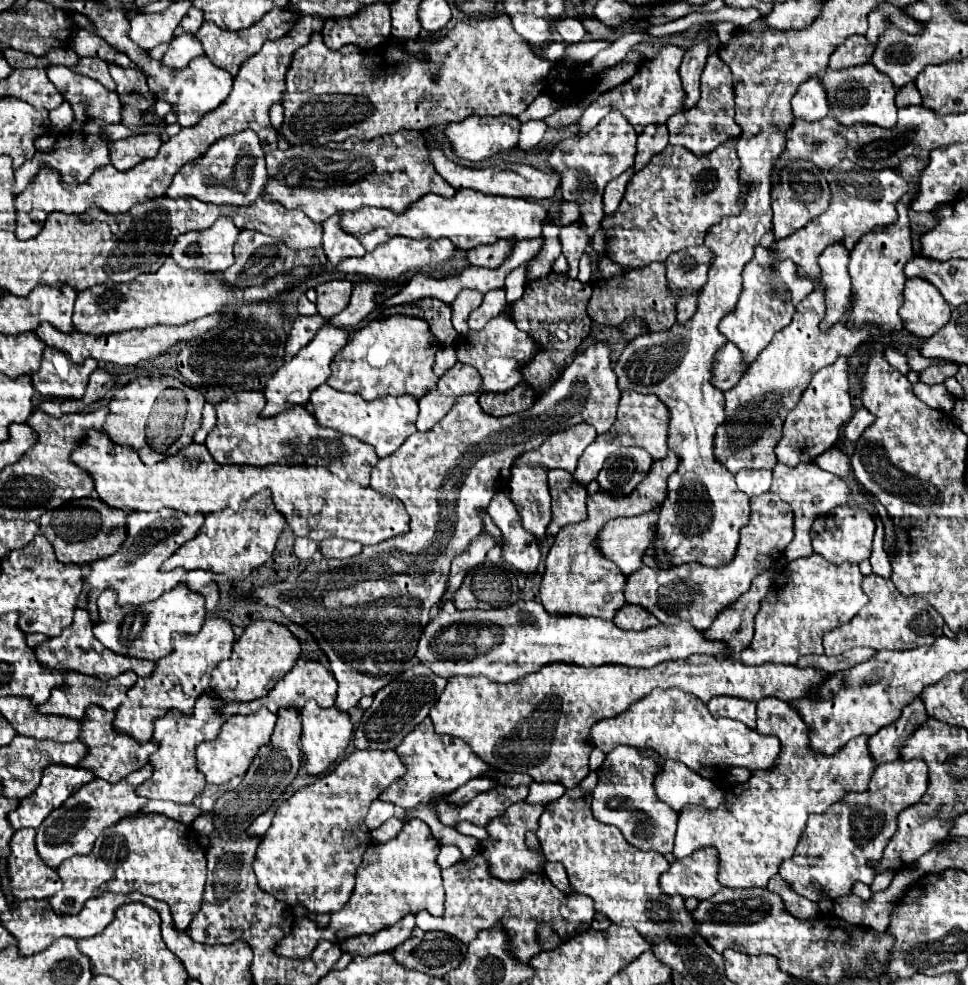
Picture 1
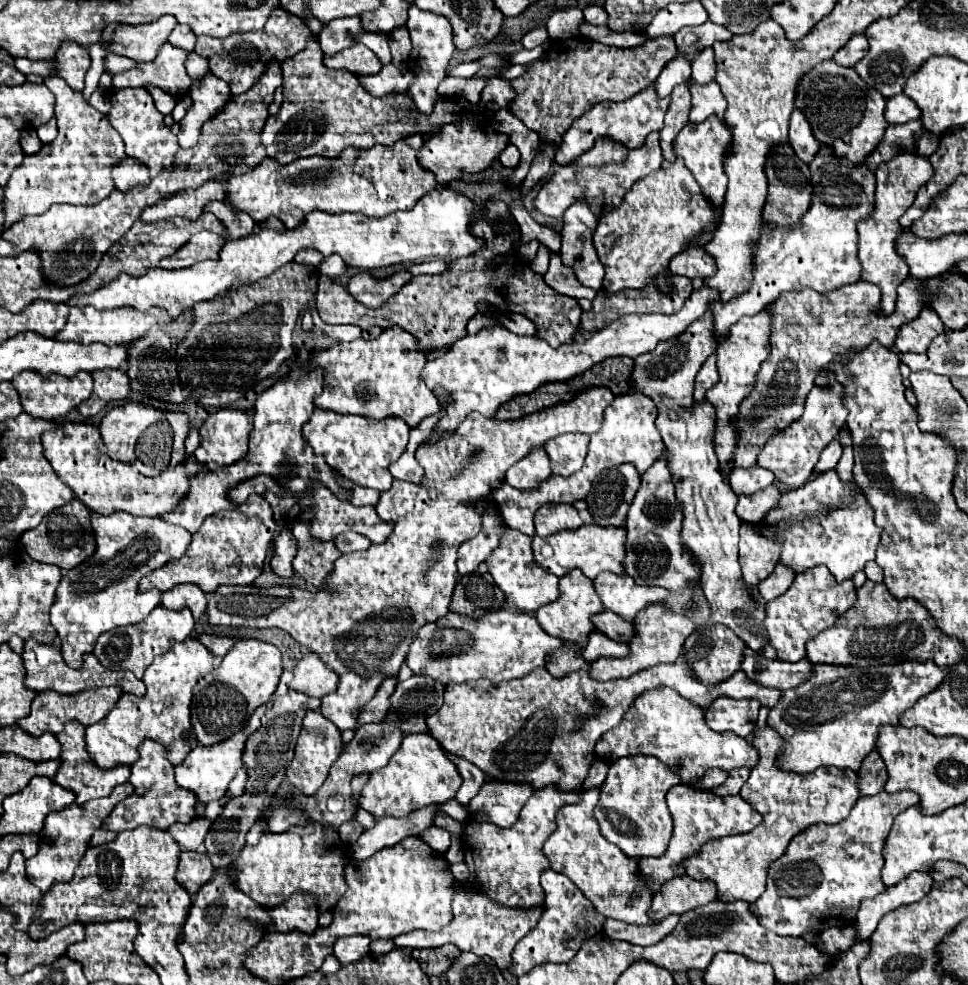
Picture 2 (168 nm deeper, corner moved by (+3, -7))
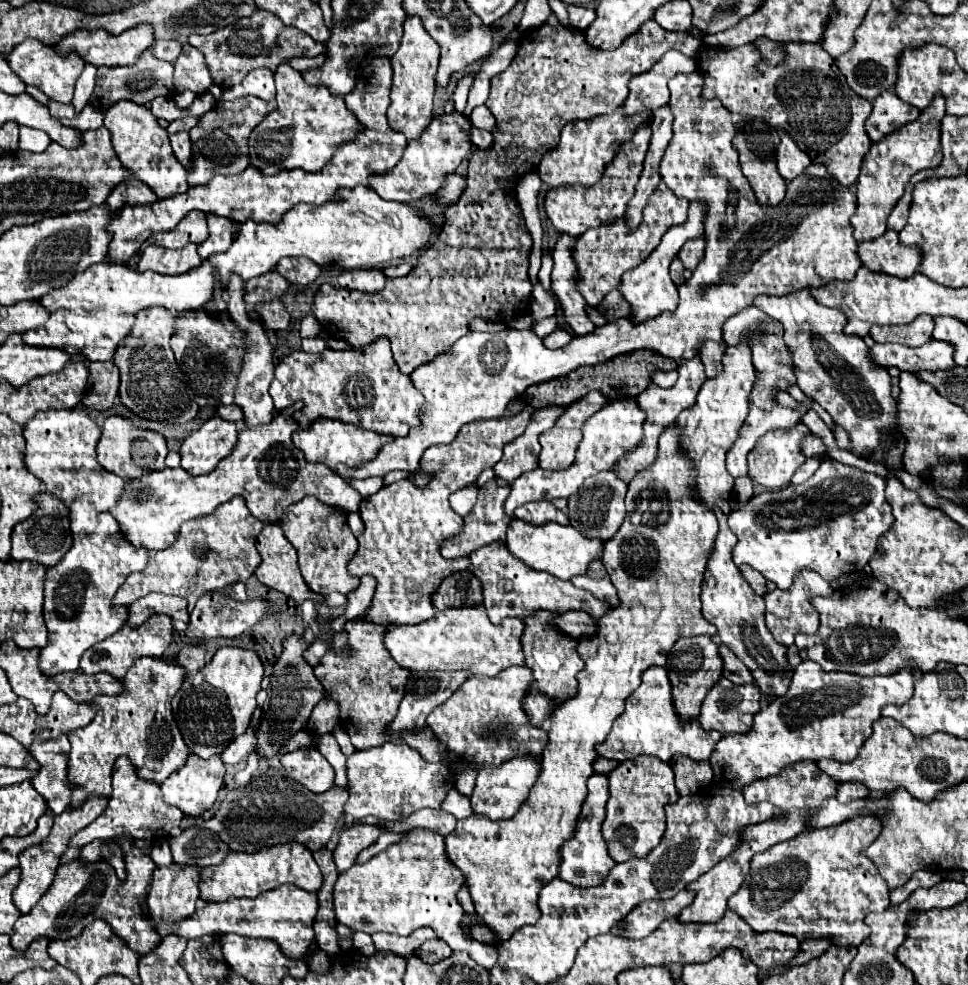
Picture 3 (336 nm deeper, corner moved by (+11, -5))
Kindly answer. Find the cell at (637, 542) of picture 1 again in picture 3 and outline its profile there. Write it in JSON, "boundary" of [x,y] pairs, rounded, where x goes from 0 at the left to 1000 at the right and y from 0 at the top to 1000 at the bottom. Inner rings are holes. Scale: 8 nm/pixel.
{"boundary":[[[529,527],[527,537],[523,541],[523,555],[531,565],[535,565],[554,580],[564,580],[576,588],[591,588],[593,584],[603,584],[612,570],[622,568],[624,549],[607,547],[601,541],[597,541],[591,533],[568,531],[556,535],[556,533],[543,533],[537,527]]]}

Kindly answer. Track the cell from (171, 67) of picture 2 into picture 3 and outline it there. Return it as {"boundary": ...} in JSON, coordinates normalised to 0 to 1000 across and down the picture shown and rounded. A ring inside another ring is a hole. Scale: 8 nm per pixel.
{"boundary":[[[151,50],[138,66],[132,66],[132,68],[101,68],[99,90],[97,90],[95,98],[93,98],[93,105],[99,111],[110,113],[112,107],[116,107],[118,103],[124,103],[124,101],[132,101],[132,103],[140,103],[143,107],[151,107],[163,96],[174,98],[174,96],[180,94],[178,74],[180,74],[178,64],[161,60],[157,56],[157,52]]]}

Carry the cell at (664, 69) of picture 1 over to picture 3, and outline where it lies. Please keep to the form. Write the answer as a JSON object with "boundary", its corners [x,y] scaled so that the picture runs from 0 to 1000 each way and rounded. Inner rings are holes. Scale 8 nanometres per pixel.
{"boundary":[[[643,109],[634,117],[620,117],[605,123],[589,123],[579,137],[579,143],[572,151],[564,153],[556,168],[556,178],[566,190],[579,190],[579,188],[614,188],[622,176],[624,170],[638,157],[638,151],[647,143],[653,141],[659,127],[653,125],[653,119],[643,115]]]}

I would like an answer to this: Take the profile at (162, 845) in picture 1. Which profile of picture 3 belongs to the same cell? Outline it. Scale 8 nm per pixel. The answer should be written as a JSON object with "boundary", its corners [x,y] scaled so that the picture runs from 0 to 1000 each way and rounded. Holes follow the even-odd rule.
{"boundary":[[[126,850],[126,866],[130,874],[130,892],[122,892],[120,884],[110,874],[87,876],[76,872],[72,876],[64,876],[60,880],[60,890],[56,890],[56,898],[45,907],[45,911],[33,921],[31,927],[23,929],[14,939],[12,959],[19,965],[25,965],[37,951],[48,949],[52,953],[68,953],[85,947],[89,939],[99,933],[107,933],[122,951],[130,955],[130,959],[143,968],[145,972],[153,970],[165,959],[165,949],[159,943],[157,931],[149,925],[149,917],[153,911],[153,903],[157,896],[157,884],[161,876],[147,862],[140,860],[138,850]]]}

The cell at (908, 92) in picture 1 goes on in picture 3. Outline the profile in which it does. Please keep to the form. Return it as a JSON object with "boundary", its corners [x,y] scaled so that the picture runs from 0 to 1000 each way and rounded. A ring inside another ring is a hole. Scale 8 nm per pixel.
{"boundary":[[[911,92],[903,101],[901,117],[895,121],[895,135],[905,145],[913,137],[930,131],[932,127],[948,121],[950,113],[928,101],[924,92]]]}

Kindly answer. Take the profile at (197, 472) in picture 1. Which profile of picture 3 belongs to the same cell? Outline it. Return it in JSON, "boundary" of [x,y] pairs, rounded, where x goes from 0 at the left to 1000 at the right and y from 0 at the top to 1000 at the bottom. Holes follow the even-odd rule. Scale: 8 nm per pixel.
{"boundary":[[[85,415],[37,419],[37,423],[25,431],[25,444],[27,474],[45,490],[50,501],[68,511],[89,507],[101,519],[114,519],[126,507],[132,486],[110,478],[101,470],[99,450],[103,444],[103,434]]]}

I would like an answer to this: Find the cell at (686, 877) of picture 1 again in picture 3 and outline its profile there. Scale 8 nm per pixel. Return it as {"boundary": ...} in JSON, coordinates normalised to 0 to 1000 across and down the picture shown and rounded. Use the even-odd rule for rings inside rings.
{"boundary":[[[705,903],[698,911],[690,915],[665,915],[663,919],[655,921],[647,929],[647,945],[640,947],[645,951],[663,953],[669,951],[680,939],[692,931],[698,931],[707,921],[711,921],[717,915],[717,905]]]}

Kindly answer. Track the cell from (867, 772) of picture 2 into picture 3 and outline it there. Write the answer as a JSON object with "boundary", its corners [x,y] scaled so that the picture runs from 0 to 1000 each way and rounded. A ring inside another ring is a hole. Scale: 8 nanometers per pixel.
{"boundary":[[[872,795],[868,797],[866,801],[866,813],[870,815],[878,815],[878,813],[884,813],[884,811],[893,811],[899,807],[899,801],[890,795]]]}

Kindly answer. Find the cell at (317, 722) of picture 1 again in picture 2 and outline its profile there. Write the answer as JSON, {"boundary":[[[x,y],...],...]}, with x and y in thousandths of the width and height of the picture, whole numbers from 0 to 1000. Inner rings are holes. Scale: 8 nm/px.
{"boundary":[[[318,722],[314,728],[314,736],[312,736],[308,754],[306,754],[306,769],[302,771],[300,779],[295,781],[298,793],[306,799],[312,799],[316,807],[324,807],[337,793],[341,779],[345,777],[345,773],[349,771],[353,760],[355,760],[355,756],[351,750],[351,742],[345,738],[345,734],[341,734],[337,728],[333,728],[326,722]]]}

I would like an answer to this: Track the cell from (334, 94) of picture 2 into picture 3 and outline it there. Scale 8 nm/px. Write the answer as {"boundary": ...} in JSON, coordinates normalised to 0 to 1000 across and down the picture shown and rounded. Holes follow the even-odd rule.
{"boundary":[[[300,62],[287,66],[283,80],[287,109],[262,129],[262,135],[258,135],[258,165],[271,172],[271,176],[283,178],[287,172],[304,170],[329,174],[343,161],[351,147],[366,143],[368,137],[374,135],[374,125],[357,111],[355,98],[343,96],[337,86],[316,84],[312,74],[306,72]]]}

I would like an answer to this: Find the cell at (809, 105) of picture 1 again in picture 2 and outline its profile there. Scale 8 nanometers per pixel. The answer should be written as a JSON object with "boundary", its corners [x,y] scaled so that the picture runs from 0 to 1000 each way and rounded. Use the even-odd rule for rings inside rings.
{"boundary":[[[820,113],[816,119],[816,137],[814,143],[820,151],[820,155],[833,165],[837,168],[843,159],[843,155],[847,153],[847,145],[841,141],[837,125],[833,123],[833,117],[829,117],[829,113]]]}

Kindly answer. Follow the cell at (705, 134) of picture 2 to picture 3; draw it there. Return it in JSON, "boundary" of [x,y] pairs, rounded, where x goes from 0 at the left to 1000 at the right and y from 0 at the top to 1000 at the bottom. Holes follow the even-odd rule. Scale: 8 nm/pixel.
{"boundary":[[[715,204],[713,212],[711,212],[711,222],[709,226],[692,232],[688,237],[688,241],[684,241],[680,253],[676,253],[676,257],[671,257],[671,261],[667,265],[663,265],[663,269],[659,269],[659,273],[653,273],[651,277],[647,277],[647,281],[643,281],[643,299],[647,302],[647,306],[653,310],[653,326],[667,326],[671,322],[678,322],[686,316],[696,316],[700,310],[700,293],[692,283],[692,267],[698,261],[700,253],[705,253],[705,249],[713,243],[723,243],[727,241],[727,224],[729,224],[729,216],[731,216],[731,208],[727,208],[727,204]]]}

